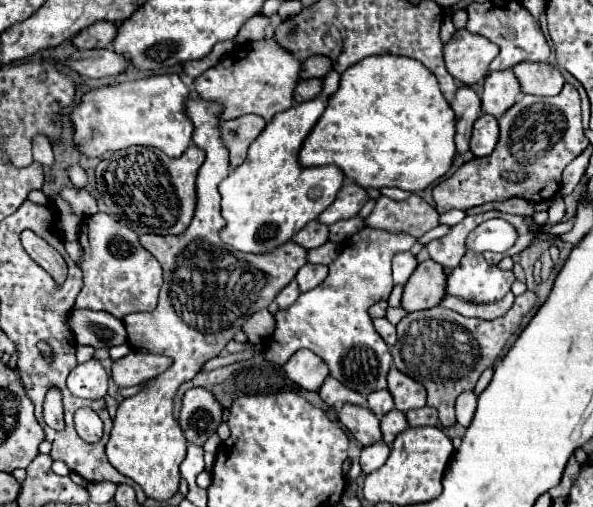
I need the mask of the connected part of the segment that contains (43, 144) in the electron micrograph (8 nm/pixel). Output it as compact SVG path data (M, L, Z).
M34 136L32 138L34 144L34 160L40 164L52 164L54 162L54 154L52 154L52 144L46 136Z

